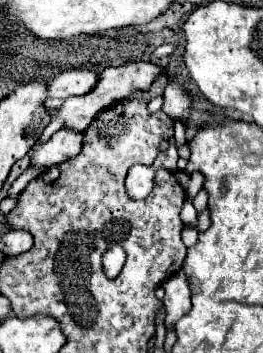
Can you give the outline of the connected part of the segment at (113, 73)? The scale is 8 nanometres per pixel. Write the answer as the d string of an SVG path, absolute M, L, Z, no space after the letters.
M133 62L133 64L123 64L119 68L105 68L103 74L99 76L99 84L91 90L91 94L87 96L71 96L63 102L63 108L59 112L51 112L53 118L61 116L65 120L65 126L71 126L71 128L79 128L81 130L87 130L91 126L91 122L97 118L99 112L115 106L115 104L121 104L125 100L131 100L131 94L135 92L145 92L149 90L149 86L163 74L163 66L159 64L153 64L153 62Z

